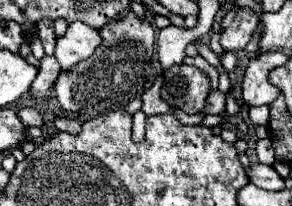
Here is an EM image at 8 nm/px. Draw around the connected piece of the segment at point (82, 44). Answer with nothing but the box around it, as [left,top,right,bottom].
[55,24,101,70]

